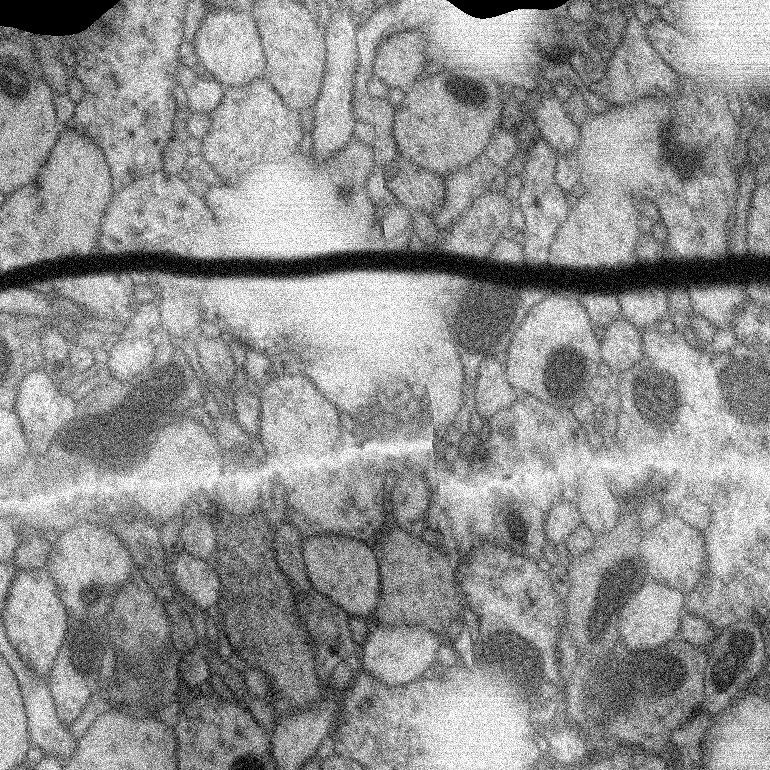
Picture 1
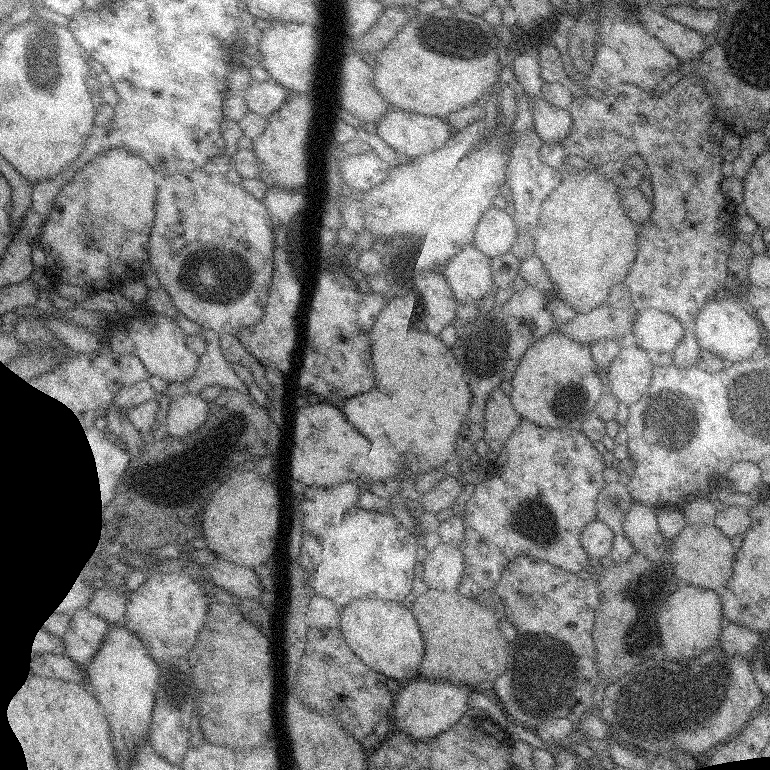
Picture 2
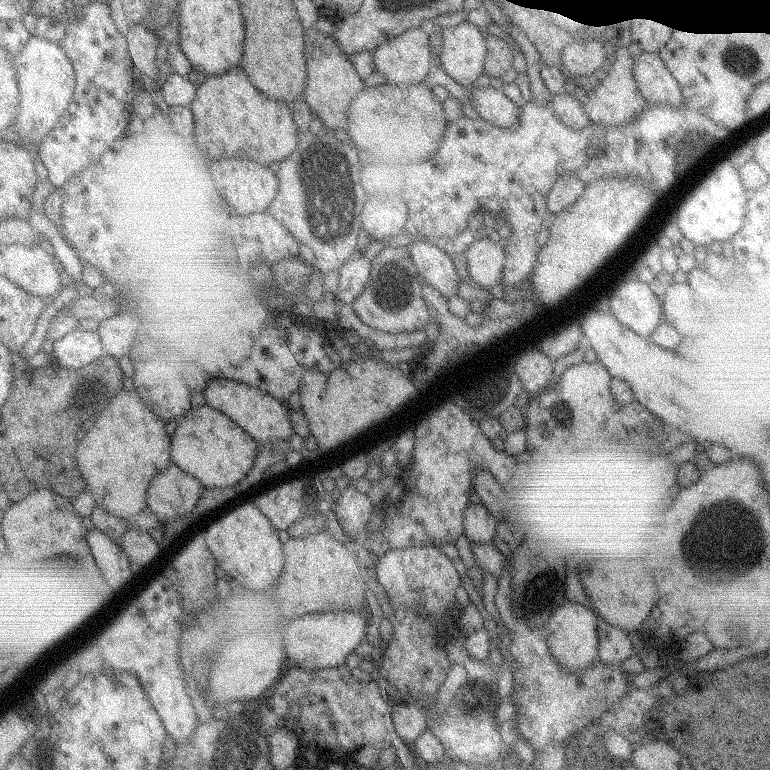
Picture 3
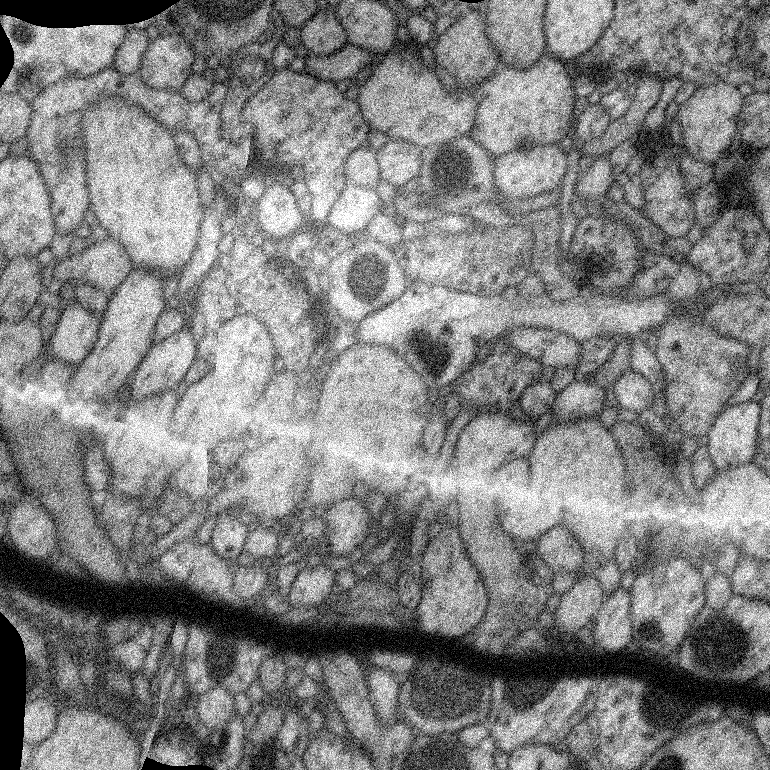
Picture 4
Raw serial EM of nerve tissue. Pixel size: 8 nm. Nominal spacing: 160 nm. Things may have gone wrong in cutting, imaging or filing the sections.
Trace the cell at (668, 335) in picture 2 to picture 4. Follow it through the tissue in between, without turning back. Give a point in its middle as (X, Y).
(167, 364)

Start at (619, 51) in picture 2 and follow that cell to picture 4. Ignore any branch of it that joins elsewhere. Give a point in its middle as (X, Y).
(169, 62)

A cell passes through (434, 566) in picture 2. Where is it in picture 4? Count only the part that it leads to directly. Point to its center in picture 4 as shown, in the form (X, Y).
(347, 524)

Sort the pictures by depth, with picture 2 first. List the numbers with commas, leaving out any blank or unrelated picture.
2, 1, 3, 4

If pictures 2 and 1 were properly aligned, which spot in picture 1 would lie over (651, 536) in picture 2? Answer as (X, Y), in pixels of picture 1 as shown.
(612, 531)

